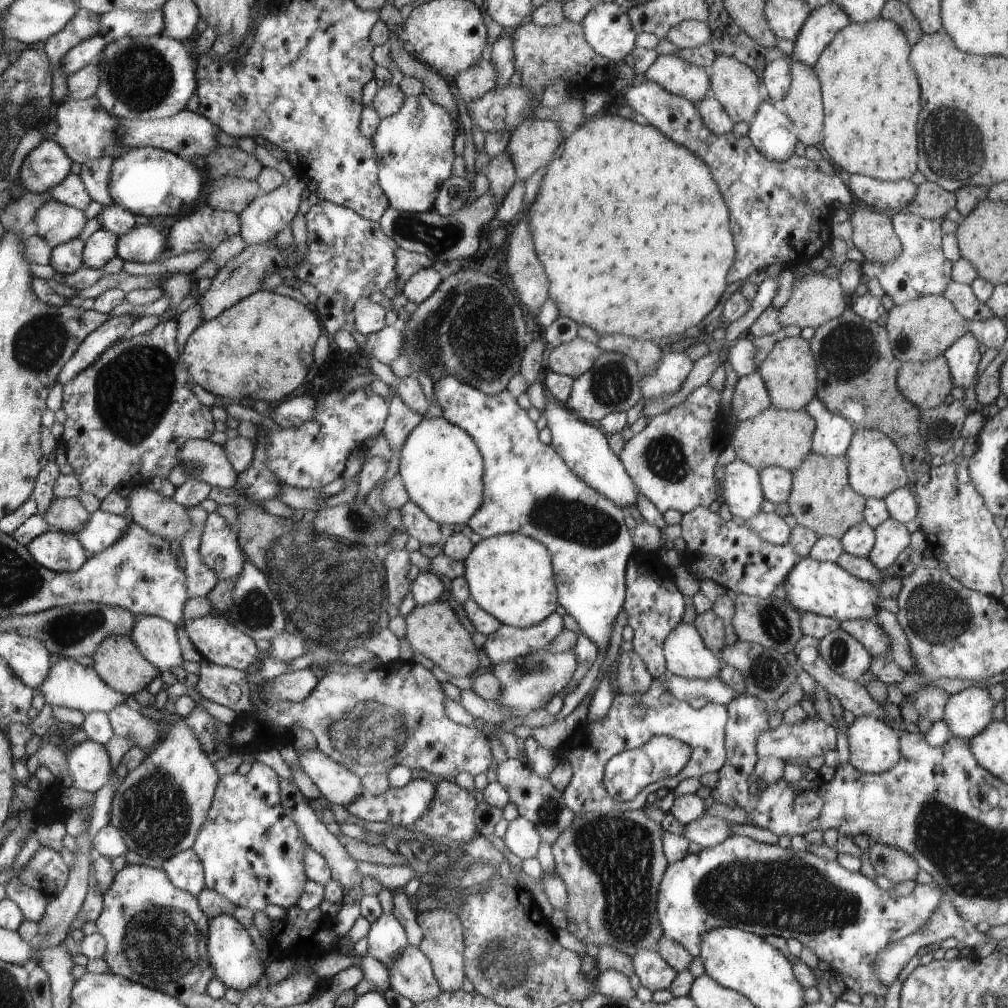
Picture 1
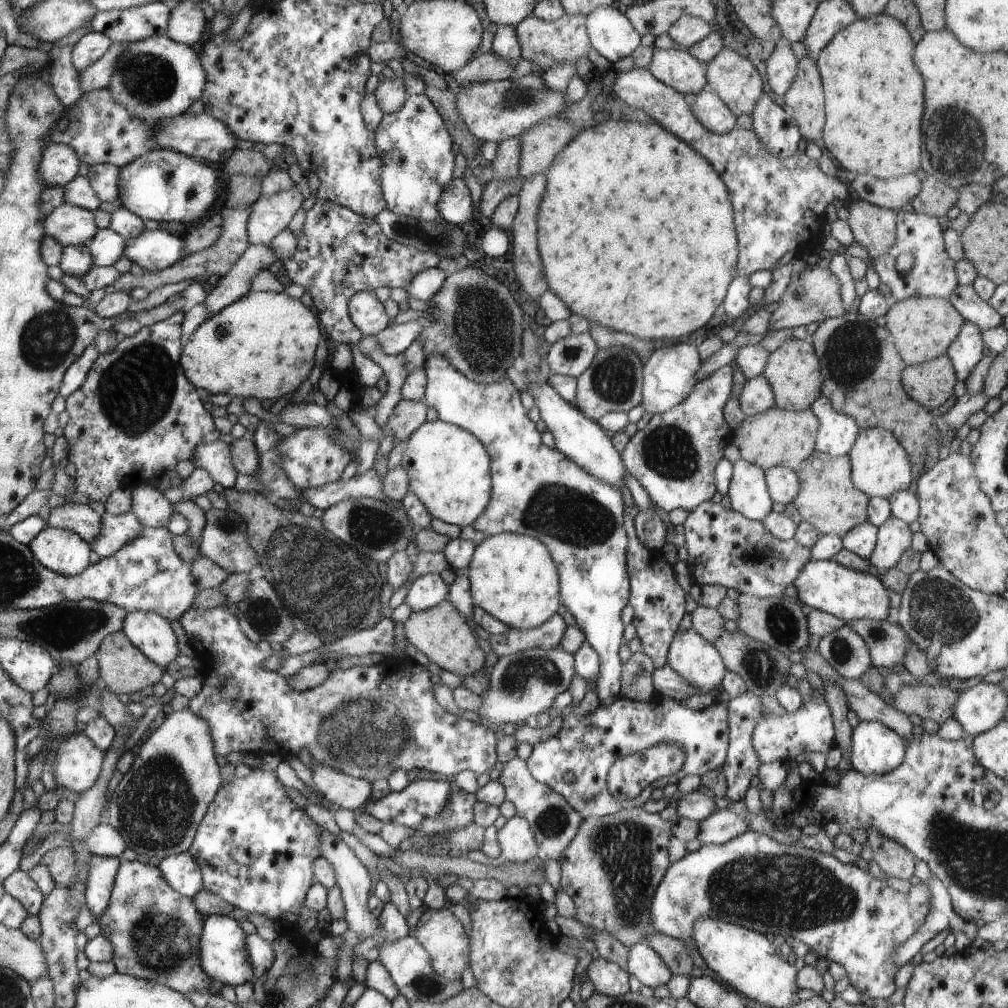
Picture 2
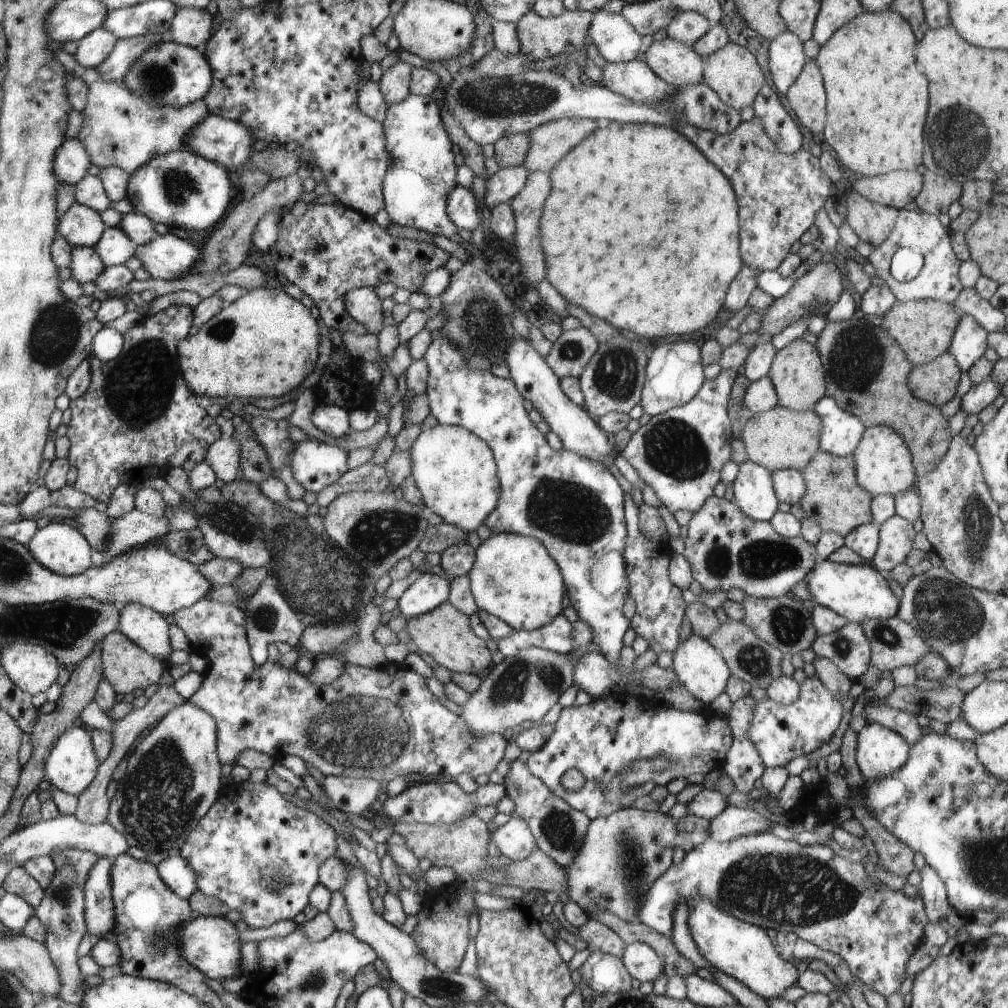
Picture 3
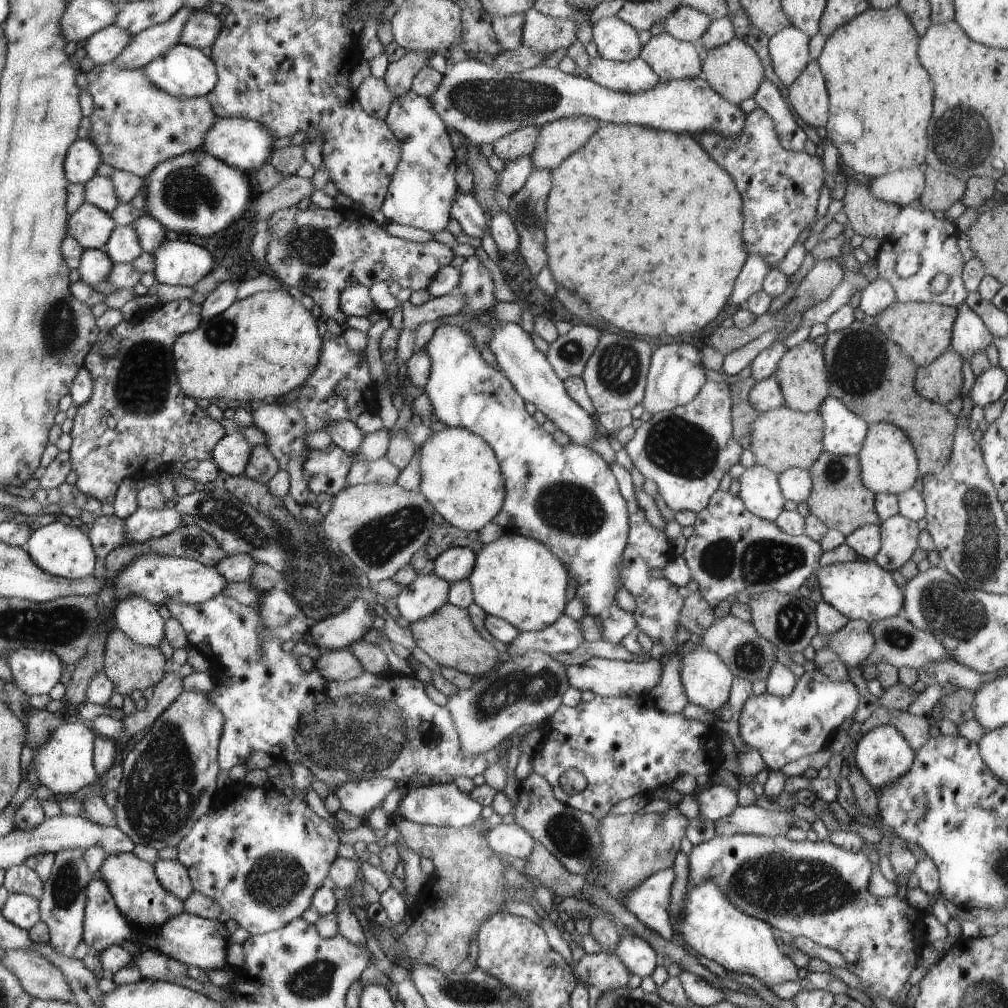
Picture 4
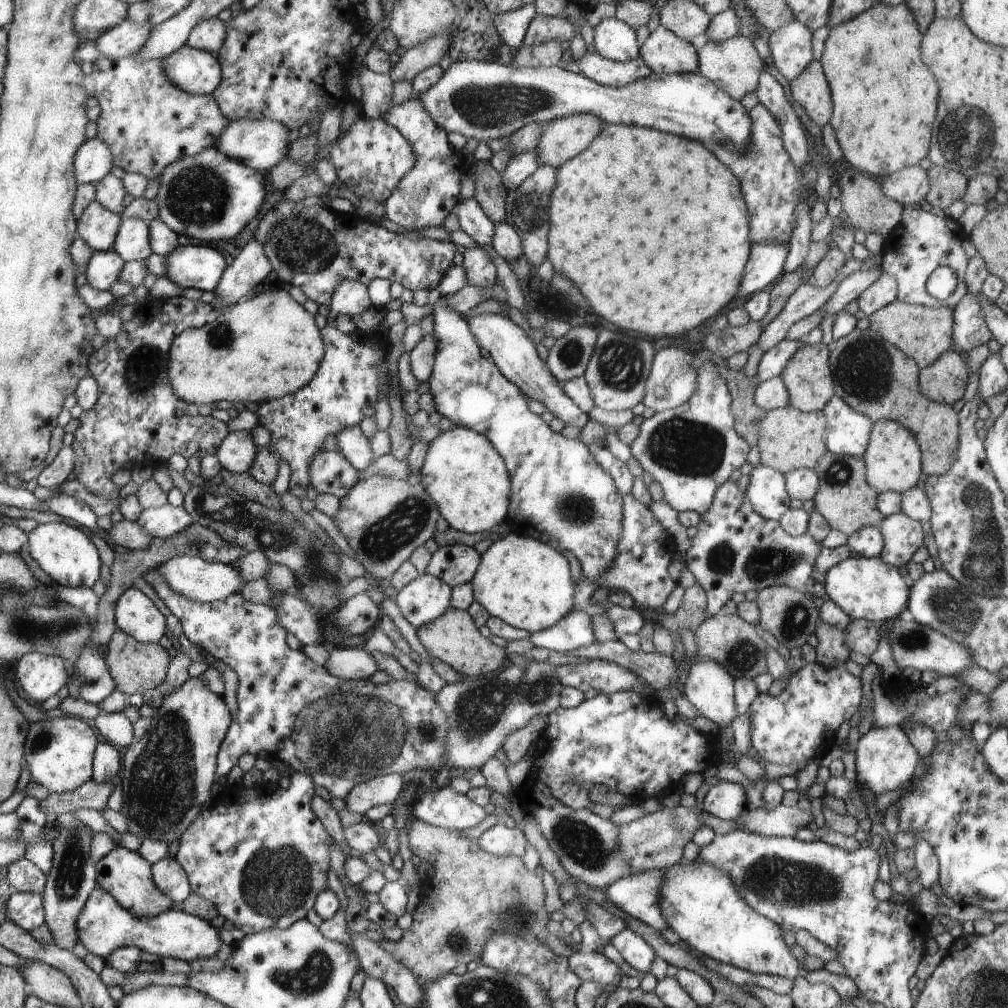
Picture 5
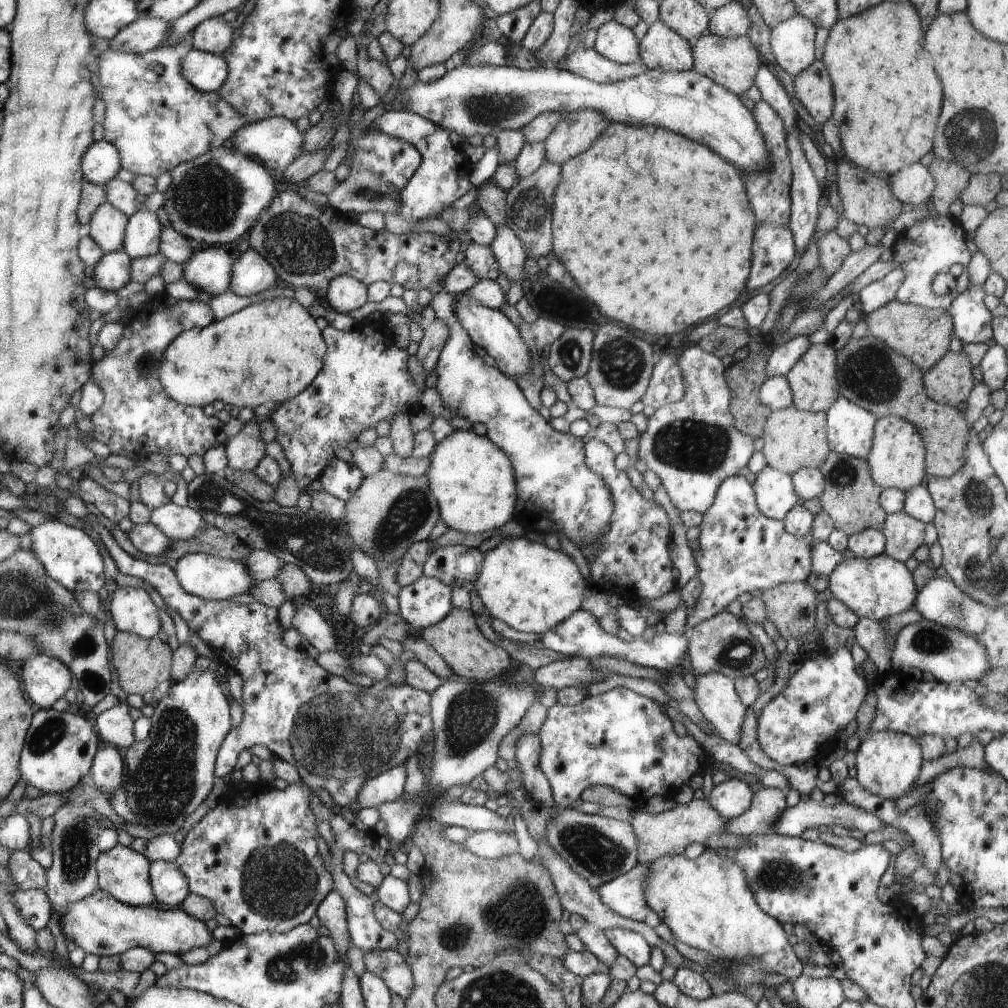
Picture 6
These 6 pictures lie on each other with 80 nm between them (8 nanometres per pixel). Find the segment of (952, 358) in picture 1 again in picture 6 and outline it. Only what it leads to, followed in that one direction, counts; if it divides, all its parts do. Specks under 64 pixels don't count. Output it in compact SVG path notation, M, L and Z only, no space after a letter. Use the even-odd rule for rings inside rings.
M969 283L968 288L959 294L947 308L952 315L953 336L961 340L964 345L970 343L985 343L993 338L993 328L991 325L992 313L984 305L985 292L981 287Z

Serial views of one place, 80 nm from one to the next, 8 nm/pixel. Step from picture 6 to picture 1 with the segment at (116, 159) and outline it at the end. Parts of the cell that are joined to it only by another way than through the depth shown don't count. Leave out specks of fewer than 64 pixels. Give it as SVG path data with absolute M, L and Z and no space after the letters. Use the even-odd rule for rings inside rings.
M43 139L24 159L17 180L26 191L49 192L70 172L72 161L66 151L52 139Z

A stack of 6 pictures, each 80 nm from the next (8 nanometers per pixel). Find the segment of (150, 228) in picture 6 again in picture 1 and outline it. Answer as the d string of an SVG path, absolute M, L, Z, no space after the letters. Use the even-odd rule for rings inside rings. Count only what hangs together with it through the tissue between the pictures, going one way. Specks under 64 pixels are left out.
M98 229L87 240L84 248L84 266L98 270L108 260L117 256L117 235L110 231Z

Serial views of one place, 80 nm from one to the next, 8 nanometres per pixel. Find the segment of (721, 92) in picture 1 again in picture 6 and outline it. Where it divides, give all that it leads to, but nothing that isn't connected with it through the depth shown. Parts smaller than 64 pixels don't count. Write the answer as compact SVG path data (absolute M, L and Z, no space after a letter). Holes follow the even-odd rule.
M710 32L704 33L698 38L696 45L692 47L694 66L692 70L706 75L715 83L723 86L736 96L744 95L755 84L755 76L763 63L762 55L756 50L747 35L738 38L722 38Z

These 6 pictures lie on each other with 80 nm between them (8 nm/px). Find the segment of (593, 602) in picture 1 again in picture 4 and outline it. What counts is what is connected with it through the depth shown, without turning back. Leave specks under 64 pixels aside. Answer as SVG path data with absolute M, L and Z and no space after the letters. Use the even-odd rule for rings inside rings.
M440 324L440 326L436 327L434 336L432 336L425 348L426 354L430 356L431 370L424 390L428 398L430 398L434 416L438 418L439 422L443 422L448 427L461 427L472 431L473 434L480 435L482 439L486 438L486 443L490 442L489 446L494 446L494 450L498 450L498 458L502 458L501 470L502 474L506 474L506 506L502 506L502 514L498 514L494 518L494 523L498 524L504 530L504 533L515 533L542 542L566 566L568 578L576 586L576 596L584 602L586 615L594 616L600 622L600 626L602 626L602 639L606 640L606 642L612 642L612 644L621 644L622 639L636 629L636 620L634 620L633 614L619 608L613 600L614 594L620 588L620 564L622 564L622 552L626 548L629 532L628 506L620 493L618 482L614 474L612 474L608 463L604 461L600 454L597 454L588 446L581 446L571 442L564 446L558 445L554 441L552 434L546 432L543 426L538 424L531 414L528 414L525 408L526 402L518 394L513 384L509 382L509 379L506 378L504 372L496 370L482 358L481 352L474 346L474 338L468 334L468 329L465 329L463 326Z

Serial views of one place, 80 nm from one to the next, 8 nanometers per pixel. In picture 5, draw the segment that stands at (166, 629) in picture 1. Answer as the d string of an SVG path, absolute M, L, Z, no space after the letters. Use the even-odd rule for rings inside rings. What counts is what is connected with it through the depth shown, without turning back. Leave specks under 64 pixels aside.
M136 587L128 588L118 598L114 612L117 629L132 635L137 642L158 643L166 632L162 612Z

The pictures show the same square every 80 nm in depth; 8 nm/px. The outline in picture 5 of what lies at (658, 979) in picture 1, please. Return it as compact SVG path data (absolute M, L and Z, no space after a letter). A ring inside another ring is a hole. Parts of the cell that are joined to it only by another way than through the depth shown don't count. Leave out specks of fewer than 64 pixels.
M626 928L609 942L620 952L630 967L646 974L651 972L652 963L657 955L640 934Z

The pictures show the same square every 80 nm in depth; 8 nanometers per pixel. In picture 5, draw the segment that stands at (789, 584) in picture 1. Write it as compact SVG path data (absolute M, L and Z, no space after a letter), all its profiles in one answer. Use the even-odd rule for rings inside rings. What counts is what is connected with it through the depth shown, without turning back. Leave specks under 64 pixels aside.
M852 555L825 574L826 598L838 604L852 619L881 624L888 618L897 618L906 613L910 586L906 584L899 568L888 566L879 557Z

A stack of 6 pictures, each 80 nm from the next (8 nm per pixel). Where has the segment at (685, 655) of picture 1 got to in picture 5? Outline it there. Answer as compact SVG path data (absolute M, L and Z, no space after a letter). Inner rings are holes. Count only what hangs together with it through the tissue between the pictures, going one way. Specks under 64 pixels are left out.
M691 660L690 672L684 682L684 695L688 697L688 702L696 708L698 715L706 717L720 727L725 729L732 726L732 720L738 715L738 706L735 702L734 682L735 679L727 674L726 670L712 660Z

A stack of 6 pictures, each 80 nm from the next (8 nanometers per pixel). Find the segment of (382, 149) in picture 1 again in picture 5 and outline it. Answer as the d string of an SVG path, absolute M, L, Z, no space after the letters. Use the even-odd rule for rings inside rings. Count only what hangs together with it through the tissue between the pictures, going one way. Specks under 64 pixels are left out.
M412 96L406 102L396 104L390 112L382 114L380 119L409 140L410 146L416 152L414 156L418 158L414 170L406 174L405 180L383 203L384 217L402 228L418 232L442 226L447 215L454 211L460 201L460 178L469 169L466 159L448 144L448 133L434 122L418 98Z

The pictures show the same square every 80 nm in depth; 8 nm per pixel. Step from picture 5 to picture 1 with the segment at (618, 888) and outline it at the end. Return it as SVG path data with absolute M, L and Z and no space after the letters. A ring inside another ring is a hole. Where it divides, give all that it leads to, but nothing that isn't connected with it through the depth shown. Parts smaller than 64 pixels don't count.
M730 835L724 842L717 844L713 847L703 848L698 854L688 853L685 857L682 857L679 861L669 863L668 868L665 870L665 874L662 877L659 884L659 891L657 894L657 915L663 928L663 936L675 940L678 944L681 944L692 956L696 958L701 951L701 936L702 933L709 931L710 929L734 927L739 928L747 933L754 933L759 937L766 938L768 935L780 936L788 940L788 938L796 938L803 946L811 948L818 956L819 960L824 960L832 974L838 974L844 981L845 988L856 992L860 996L864 994L873 994L882 1001L887 994L888 987L885 987L875 973L874 959L877 957L878 952L882 950L891 942L900 940L918 933L921 928L924 929L932 916L932 913L937 909L940 904L943 891L936 886L936 884L922 884L916 883L914 890L908 896L898 897L893 891L887 891L879 888L874 884L873 880L862 875L860 872L850 872L841 867L836 860L827 861L810 852L793 851L791 848L784 849L779 845L769 845L767 843L761 843L754 841L749 837L743 837L739 835Z

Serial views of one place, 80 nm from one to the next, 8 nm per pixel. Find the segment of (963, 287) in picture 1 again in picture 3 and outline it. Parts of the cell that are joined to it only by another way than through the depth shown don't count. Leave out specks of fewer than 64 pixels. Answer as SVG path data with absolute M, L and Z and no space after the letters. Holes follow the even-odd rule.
M974 287L962 288L958 298L954 299L954 308L961 314L971 316L986 332L1004 331L1006 315L984 300Z

